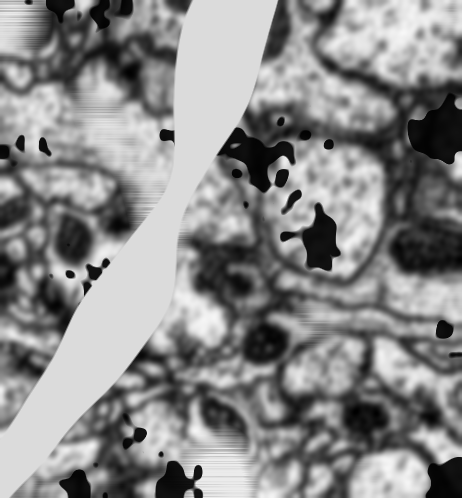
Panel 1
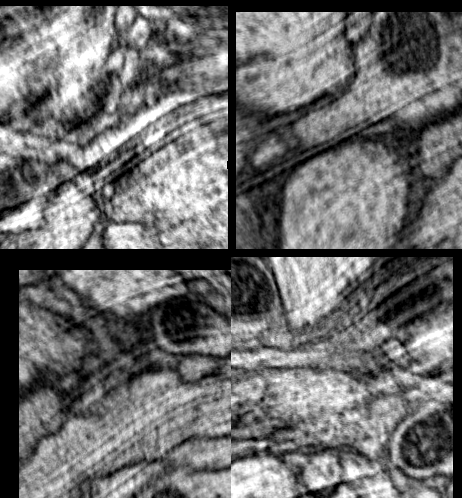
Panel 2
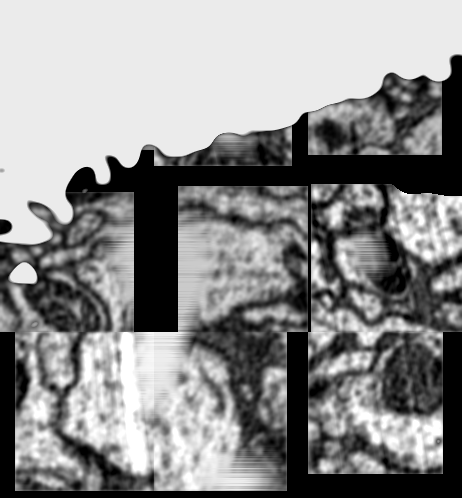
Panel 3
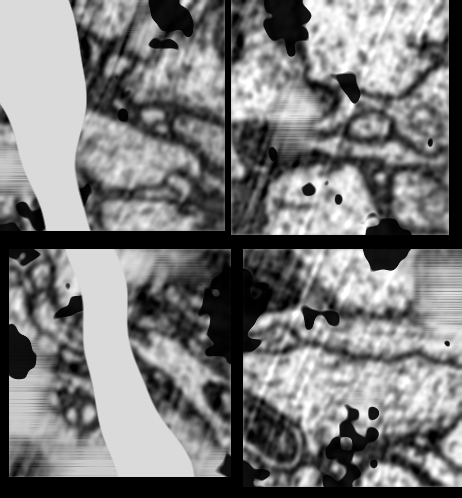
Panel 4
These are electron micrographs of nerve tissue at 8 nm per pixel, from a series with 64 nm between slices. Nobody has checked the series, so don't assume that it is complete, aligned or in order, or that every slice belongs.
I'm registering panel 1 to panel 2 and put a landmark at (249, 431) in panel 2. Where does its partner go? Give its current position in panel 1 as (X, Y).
(390, 415)

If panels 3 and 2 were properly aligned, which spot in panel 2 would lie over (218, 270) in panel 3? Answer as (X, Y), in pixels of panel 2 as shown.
(321, 406)

